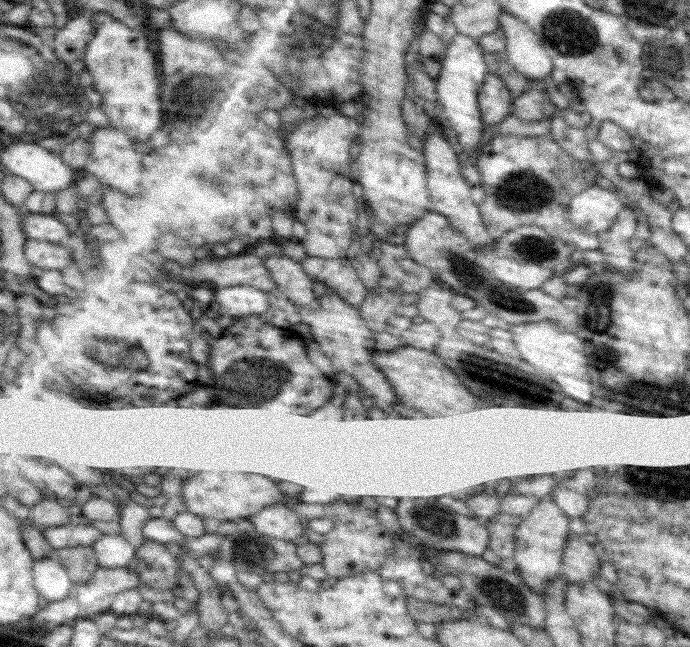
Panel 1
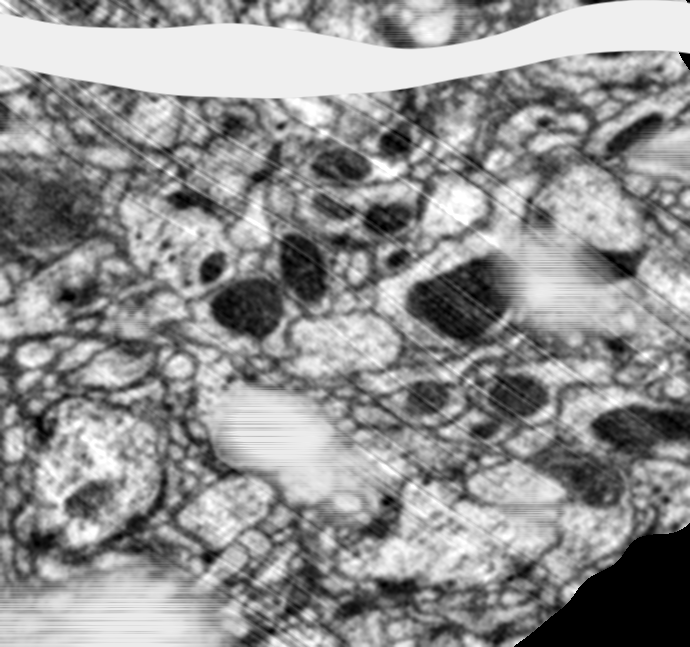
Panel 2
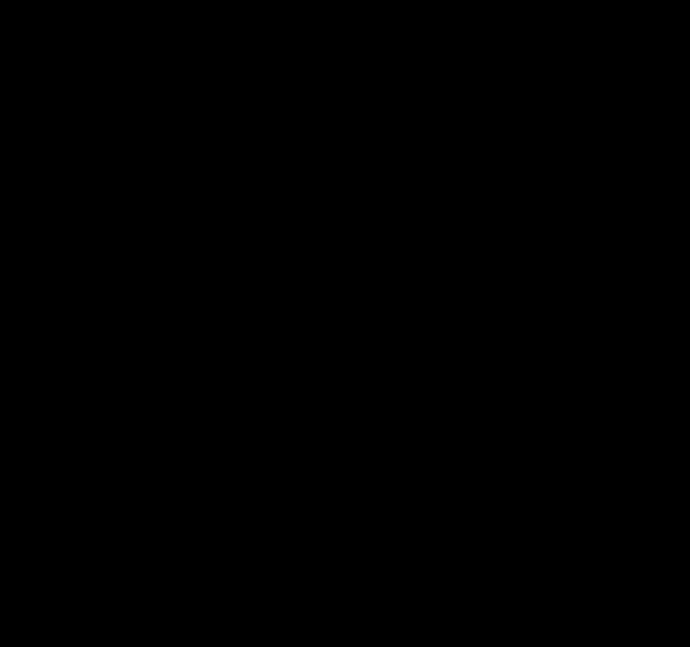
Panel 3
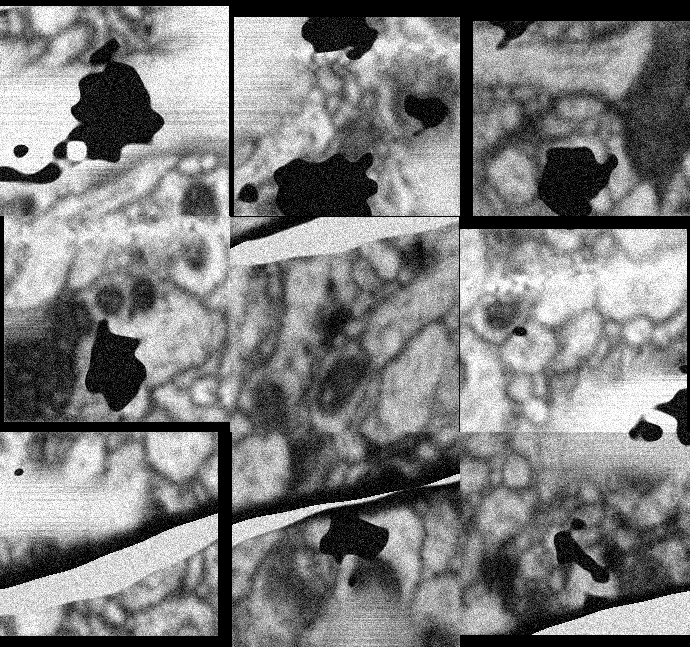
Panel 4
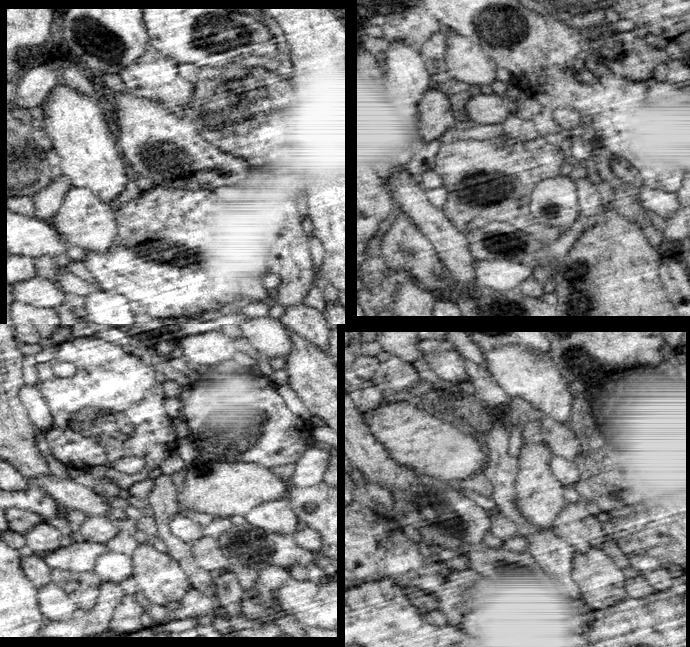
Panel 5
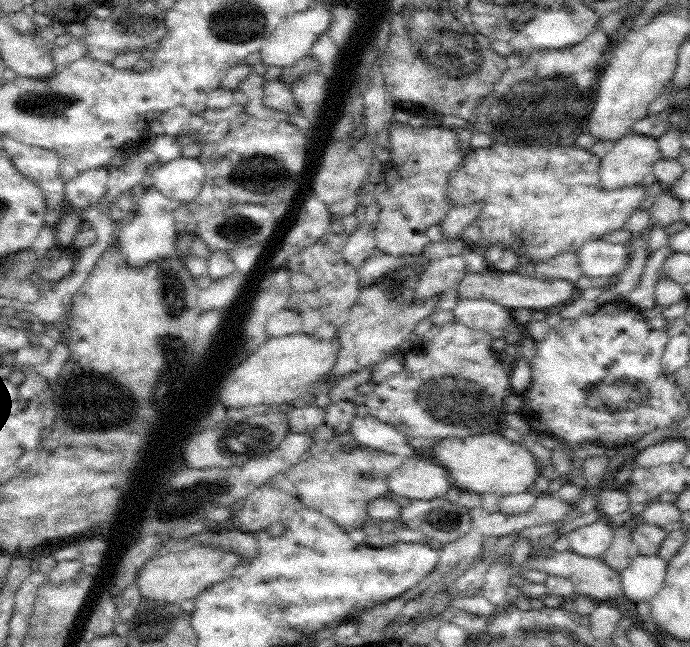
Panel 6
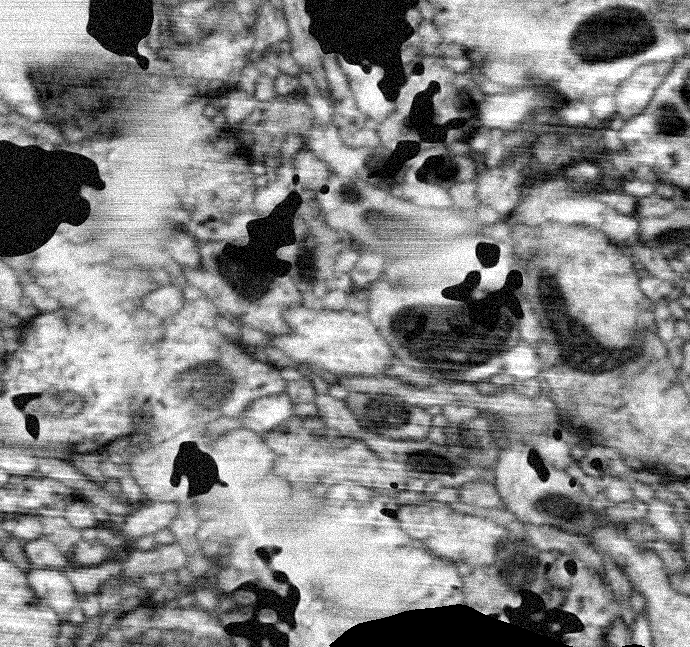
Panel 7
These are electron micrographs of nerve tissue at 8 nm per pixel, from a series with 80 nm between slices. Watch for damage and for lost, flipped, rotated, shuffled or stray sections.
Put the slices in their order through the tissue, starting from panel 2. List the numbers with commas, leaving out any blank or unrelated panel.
2, 7, 6, 1, 5, 4

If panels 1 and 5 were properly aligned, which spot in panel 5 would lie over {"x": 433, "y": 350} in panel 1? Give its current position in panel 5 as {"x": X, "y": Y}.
{"x": 406, "y": 393}

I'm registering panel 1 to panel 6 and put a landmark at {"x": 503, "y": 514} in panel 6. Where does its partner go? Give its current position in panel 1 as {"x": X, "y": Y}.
{"x": 195, "y": 537}

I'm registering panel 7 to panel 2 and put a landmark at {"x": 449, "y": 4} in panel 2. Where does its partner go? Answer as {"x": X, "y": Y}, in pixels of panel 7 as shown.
{"x": 527, "y": 87}

